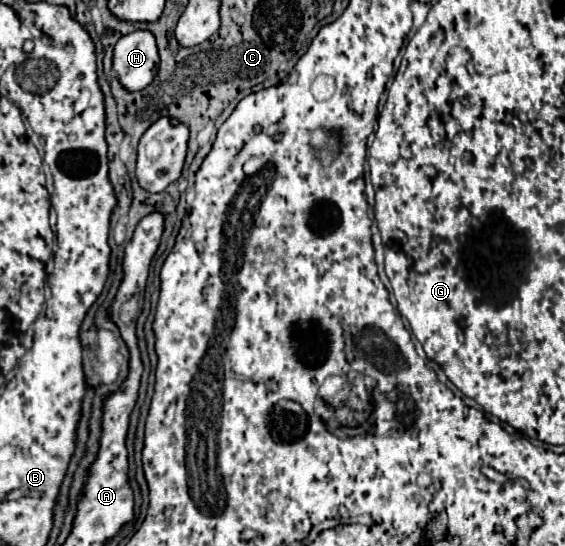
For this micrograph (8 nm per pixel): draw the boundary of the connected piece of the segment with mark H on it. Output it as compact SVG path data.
M134 30L118 40L112 68L116 70L120 84L134 92L146 88L154 80L158 62L160 54L154 34L150 30Z

